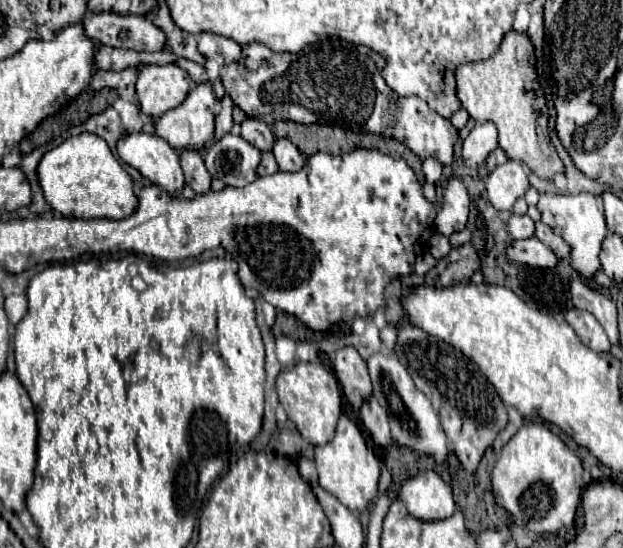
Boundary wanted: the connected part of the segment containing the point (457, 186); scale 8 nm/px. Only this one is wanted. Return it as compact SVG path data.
M450 179L444 191L442 199L442 209L436 217L436 229L450 237L456 231L462 231L468 223L468 213L470 213L470 197L466 187L458 179Z

